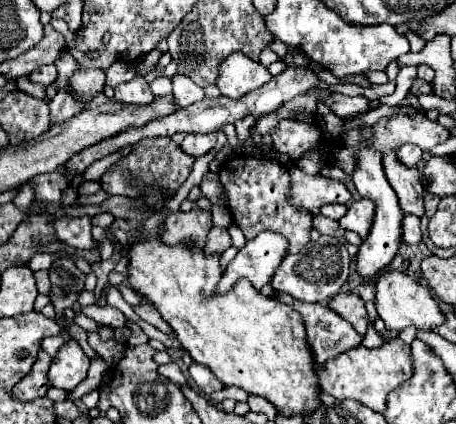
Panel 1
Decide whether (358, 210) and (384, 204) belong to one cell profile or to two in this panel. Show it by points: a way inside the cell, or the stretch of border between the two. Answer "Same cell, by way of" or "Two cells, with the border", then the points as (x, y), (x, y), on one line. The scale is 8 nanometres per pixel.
Two cells, with the border (363, 199), (371, 200), (375, 204), (371, 230), (369, 231), (367, 238), (364, 240)

